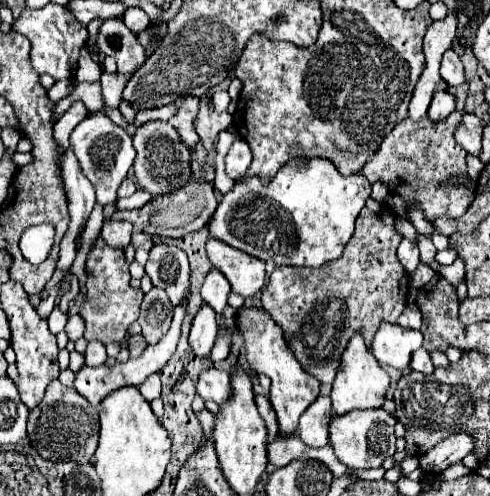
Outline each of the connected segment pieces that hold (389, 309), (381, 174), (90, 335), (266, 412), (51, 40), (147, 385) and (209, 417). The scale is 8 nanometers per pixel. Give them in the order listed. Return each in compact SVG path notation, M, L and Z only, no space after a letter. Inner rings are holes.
M368 200L356 220L356 232L344 248L342 258L322 268L278 266L270 274L262 294L264 312L284 330L288 348L318 382L332 384L340 356L354 332L360 332L370 348L380 324L396 324L402 314L406 306L408 274L396 258L400 240L402 236L394 230L392 210L376 200Z
M454 110L440 122L432 122L426 116L416 122L404 118L390 134L384 136L380 148L372 158L368 158L360 174L366 176L370 184L386 184L390 194L398 194L408 208L418 206L428 222L434 222L440 216L462 216L474 198L474 184L468 180L466 170L466 152L454 140L454 132L462 124L462 118L464 112L460 110ZM454 178L462 180L462 184L448 186Z
M102 236L96 238L94 246L88 252L86 260L86 300L80 308L80 316L84 320L84 338L88 342L98 340L102 344L110 342L122 342L126 338L126 328L136 322L138 312L140 312L140 302L142 302L142 290L136 290L130 286L130 272L128 272L128 262L124 258L124 250L108 246Z
M256 394L256 404L258 404L258 412L260 412L260 416L262 416L262 420L264 420L266 428L268 428L268 442L274 442L276 436L278 436L276 414L274 414L274 410L272 410L272 406L270 406L270 402L268 402L266 396Z
M52 2L38 10L24 8L20 18L14 22L14 30L20 30L24 36L28 36L28 40L32 44L30 60L38 74L50 74L54 80L64 80L64 78L76 76L80 50L88 40L88 30L84 24L80 24L74 18L74 14L68 8L52 4Z
M152 374L144 384L140 384L140 392L142 392L142 396L148 400L148 402L152 402L152 400L156 400L156 398L160 398L160 376L158 374Z
M200 410L196 412L196 418L200 420L202 424L202 430L206 436L212 436L212 426L214 426L214 414L210 414L208 410Z

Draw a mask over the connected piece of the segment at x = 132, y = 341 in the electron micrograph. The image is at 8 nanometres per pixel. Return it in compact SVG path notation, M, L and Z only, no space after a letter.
M138 334L138 336L130 336L128 338L128 350L130 350L130 358L138 358L142 352L144 352L144 348L146 348L148 344L144 342L144 336L142 334Z

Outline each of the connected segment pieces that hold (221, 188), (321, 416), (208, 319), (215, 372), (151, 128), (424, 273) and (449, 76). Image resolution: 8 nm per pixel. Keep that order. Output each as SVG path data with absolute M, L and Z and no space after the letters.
M220 166L220 168L216 168L216 180L214 180L214 190L222 196L222 194L226 194L230 188L234 186L234 182L226 176L226 172L224 172L224 166Z
M318 396L312 406L300 416L300 426L298 426L298 436L302 438L304 444L312 448L320 448L328 444L328 426L332 420L332 410L330 410L330 398L328 396Z
M202 304L202 308L198 310L198 314L192 320L192 328L190 328L190 348L194 350L196 356L206 358L214 346L218 334L218 322L216 322L216 312L208 306Z
M208 368L208 370L200 372L196 392L204 400L214 400L216 404L220 404L224 400L224 396L228 396L228 382L230 382L230 372L224 372L218 368Z
M146 122L140 126L134 134L134 148L136 148L136 158L134 158L134 174L138 184L148 190L154 196L174 192L178 186L186 184L190 180L192 168L190 168L190 154L176 142L176 130L168 126L168 122Z
M418 264L418 270L414 270L414 272L410 274L410 286L412 286L412 288L422 288L424 284L430 282L430 278L432 278L434 274L436 274L436 272L434 272L430 266Z
M446 50L442 56L442 68L440 68L440 76L448 86L458 86L464 84L464 68L460 66L460 58L458 54L454 54L454 50Z

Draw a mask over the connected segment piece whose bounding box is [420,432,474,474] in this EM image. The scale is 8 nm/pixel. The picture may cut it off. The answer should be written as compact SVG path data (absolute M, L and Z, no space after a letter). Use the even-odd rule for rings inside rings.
M458 432L448 436L440 446L434 446L424 456L420 456L420 466L424 470L432 470L434 474L446 470L454 462L462 462L466 454L474 450L474 436L468 432Z

